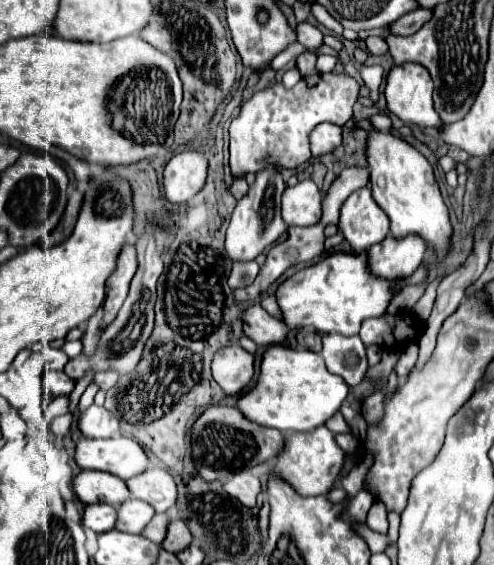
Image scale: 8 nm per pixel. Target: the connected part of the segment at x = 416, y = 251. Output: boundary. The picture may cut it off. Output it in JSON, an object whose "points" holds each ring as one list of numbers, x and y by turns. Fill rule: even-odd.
{"points":[[416,235,396,241,394,237,386,237,382,243,370,247,366,251,368,271,382,279,398,279,412,275,422,257,426,253,426,243]]}

